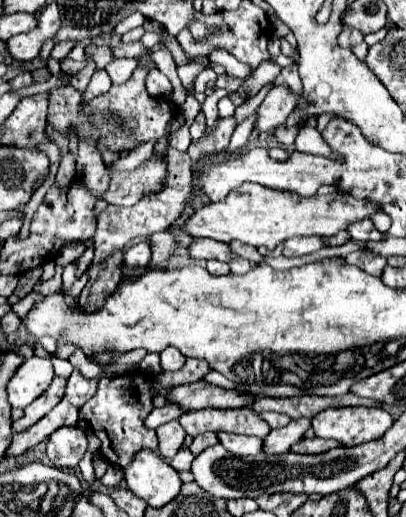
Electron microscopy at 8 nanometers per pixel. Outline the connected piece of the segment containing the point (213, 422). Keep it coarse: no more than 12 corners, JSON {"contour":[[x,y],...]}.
{"contour":[[249,408],[185,412],[189,436],[233,432],[265,438],[269,426]]}

